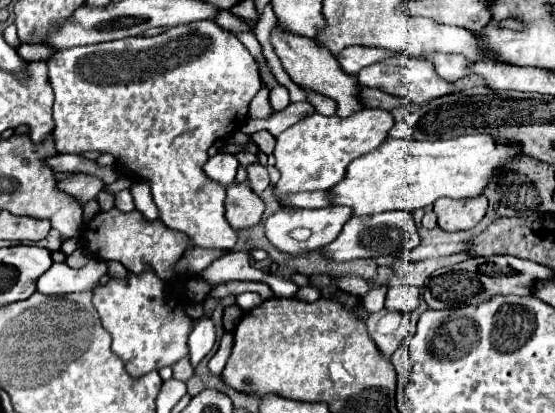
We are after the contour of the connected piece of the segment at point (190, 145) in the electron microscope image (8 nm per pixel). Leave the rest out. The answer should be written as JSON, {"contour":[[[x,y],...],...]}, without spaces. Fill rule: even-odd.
{"contour":[[[198,21],[198,23],[166,29],[164,33],[154,35],[154,37],[124,37],[122,41],[108,41],[108,43],[84,45],[84,47],[78,47],[78,49],[64,49],[64,51],[56,53],[50,59],[48,69],[50,69],[48,79],[50,79],[50,85],[52,85],[54,95],[56,95],[56,101],[54,101],[54,121],[56,121],[54,139],[56,139],[56,149],[60,153],[74,153],[74,155],[82,155],[86,151],[112,153],[116,157],[116,161],[130,171],[130,175],[142,177],[150,183],[154,203],[160,211],[160,219],[170,229],[176,229],[176,231],[182,231],[182,233],[190,235],[190,239],[196,247],[210,247],[210,249],[218,247],[218,249],[226,249],[226,251],[230,251],[234,247],[236,231],[224,219],[226,187],[212,181],[210,177],[206,177],[202,167],[206,165],[208,149],[214,145],[216,139],[224,139],[224,137],[242,129],[242,125],[248,121],[248,105],[254,99],[254,95],[262,89],[258,65],[256,65],[254,57],[250,55],[250,51],[244,47],[244,43],[238,39],[236,33],[222,29],[220,25],[216,25],[216,21]]]}

